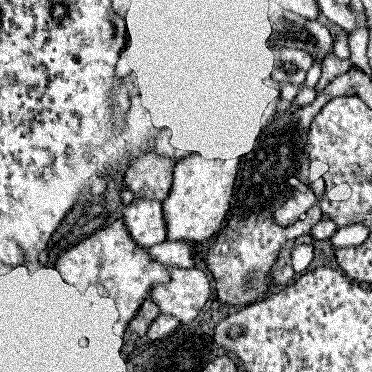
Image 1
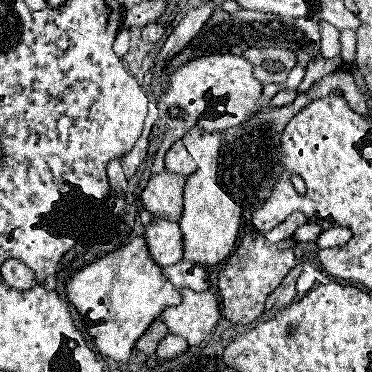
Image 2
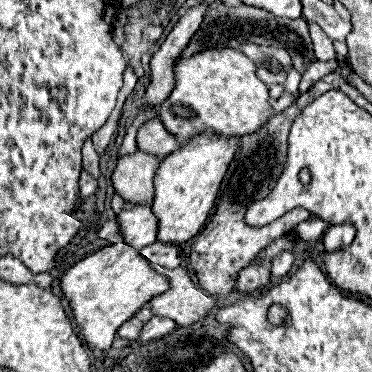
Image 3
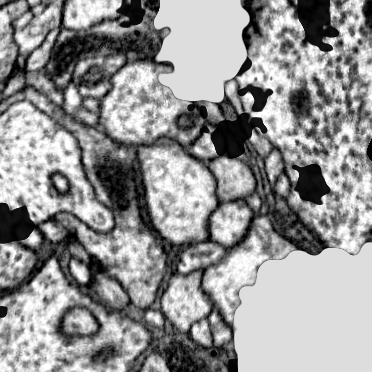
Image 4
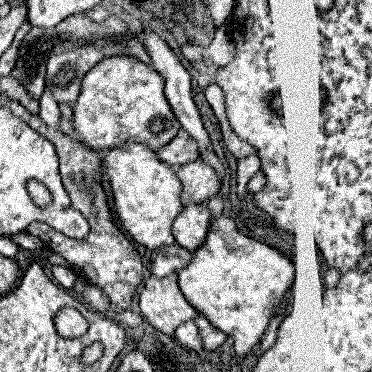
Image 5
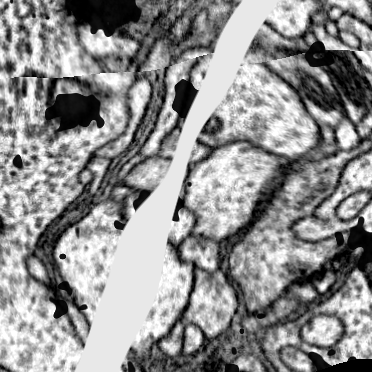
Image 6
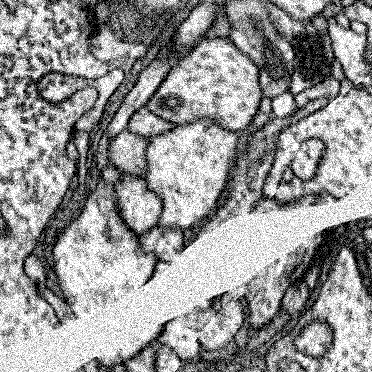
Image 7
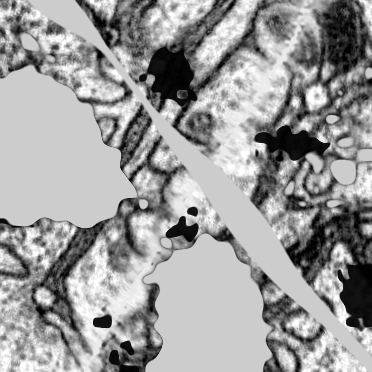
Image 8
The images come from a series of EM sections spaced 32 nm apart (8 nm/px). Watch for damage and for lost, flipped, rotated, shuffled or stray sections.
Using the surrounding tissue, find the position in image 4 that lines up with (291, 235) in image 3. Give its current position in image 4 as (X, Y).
(71, 237)

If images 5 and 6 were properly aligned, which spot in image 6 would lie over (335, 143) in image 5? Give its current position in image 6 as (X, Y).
(36, 150)

